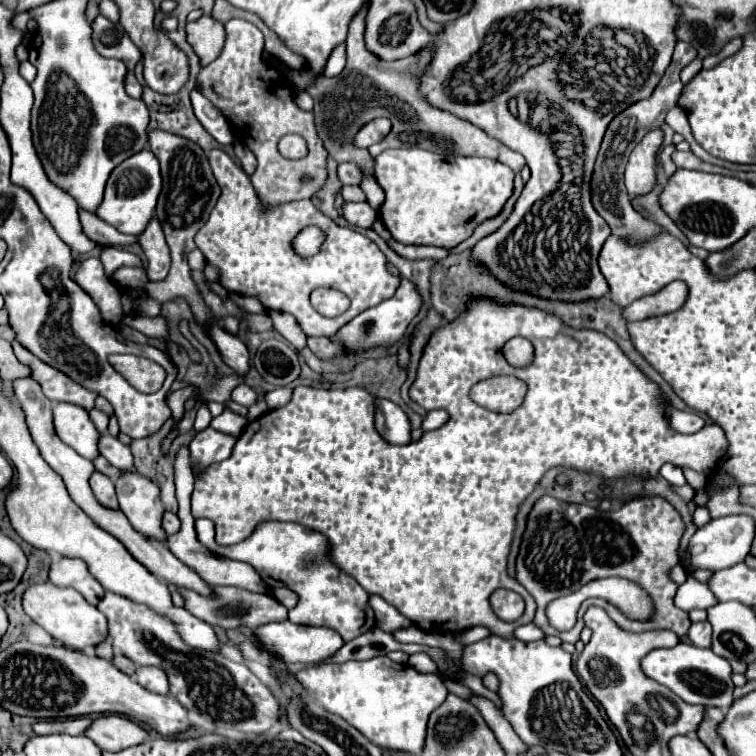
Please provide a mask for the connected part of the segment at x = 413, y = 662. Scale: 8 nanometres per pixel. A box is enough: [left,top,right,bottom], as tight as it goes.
[408,653,438,673]

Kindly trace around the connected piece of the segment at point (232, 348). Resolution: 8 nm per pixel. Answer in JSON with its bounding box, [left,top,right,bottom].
[210,325,250,377]

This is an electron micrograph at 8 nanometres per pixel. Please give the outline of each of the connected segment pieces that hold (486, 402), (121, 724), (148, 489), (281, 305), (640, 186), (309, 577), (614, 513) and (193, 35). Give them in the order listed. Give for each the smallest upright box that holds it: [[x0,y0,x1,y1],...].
[[470,377,526,413],[86,715,148,751],[116,471,168,543],[194,149,400,337],[624,131,662,197],[196,519,368,641],[516,495,690,643],[186,17,226,67]]

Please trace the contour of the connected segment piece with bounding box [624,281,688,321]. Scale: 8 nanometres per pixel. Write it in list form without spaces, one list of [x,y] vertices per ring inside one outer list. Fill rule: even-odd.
[[[672,281],[664,289],[654,295],[646,295],[624,309],[624,317],[628,321],[640,321],[664,313],[678,311],[688,299],[688,287],[682,281]]]

